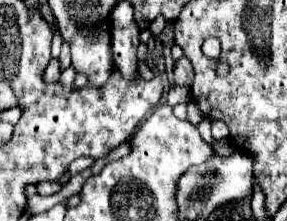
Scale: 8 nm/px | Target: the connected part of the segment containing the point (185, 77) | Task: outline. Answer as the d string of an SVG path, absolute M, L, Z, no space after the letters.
M186 57L176 61L176 65L174 65L174 79L176 79L176 85L180 85L180 87L190 87L190 83L194 81L192 63Z

